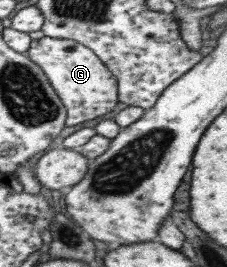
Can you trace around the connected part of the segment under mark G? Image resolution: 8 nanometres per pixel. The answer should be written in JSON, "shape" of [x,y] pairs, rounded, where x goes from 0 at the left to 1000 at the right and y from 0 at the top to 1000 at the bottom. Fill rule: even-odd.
{"shape":[[[185,139],[137,150],[110,210],[154,236],[203,285],[225,330],[286,401],[282,468],[344,468],[485,423],[515,386],[515,311],[480,258],[383,176],[313,146]]]}

